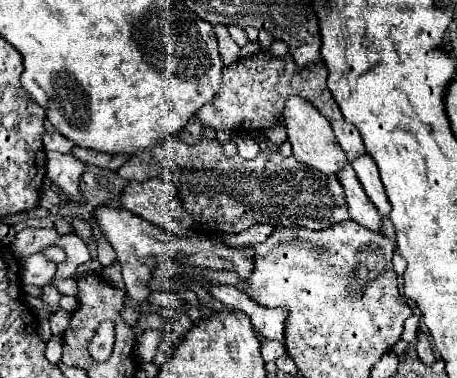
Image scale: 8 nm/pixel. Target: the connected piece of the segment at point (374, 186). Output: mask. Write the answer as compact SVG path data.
M370 155L358 157L356 161L352 161L352 167L354 167L356 177L362 183L368 199L372 201L372 205L378 209L378 213L382 217L386 217L390 213L390 201L388 201L388 197L384 193L384 185L380 181L380 173L378 173L378 167L372 161L372 157Z

